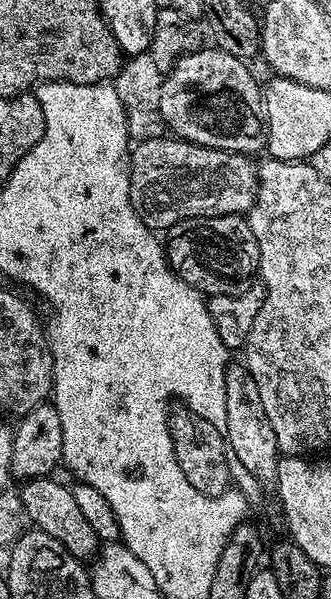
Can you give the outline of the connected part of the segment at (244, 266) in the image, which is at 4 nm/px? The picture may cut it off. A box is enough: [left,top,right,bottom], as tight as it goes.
[166,215,258,297]

